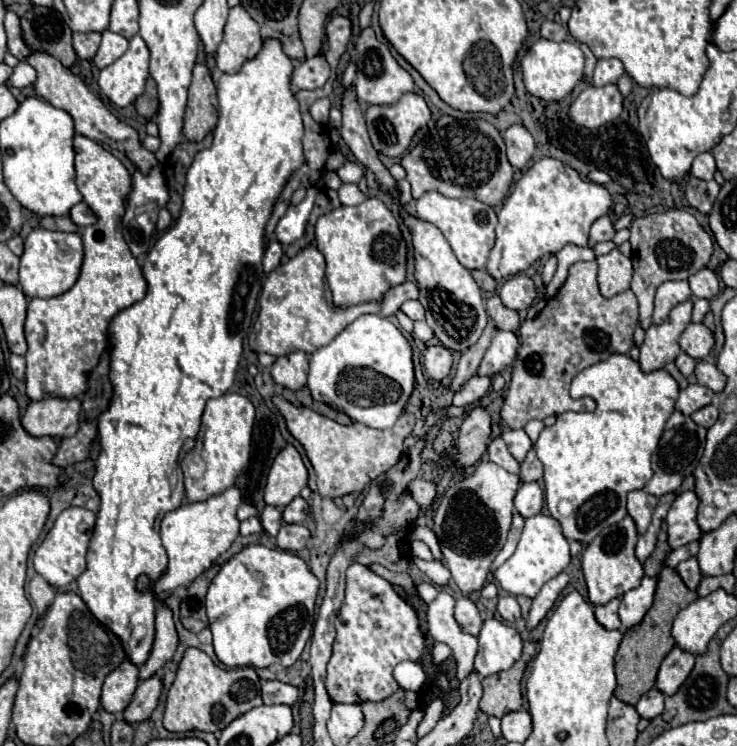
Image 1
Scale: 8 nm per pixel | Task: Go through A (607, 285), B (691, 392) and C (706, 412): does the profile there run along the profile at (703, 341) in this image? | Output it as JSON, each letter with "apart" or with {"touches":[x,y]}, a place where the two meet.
{"A":"apart","B":"apart","C":"apart"}

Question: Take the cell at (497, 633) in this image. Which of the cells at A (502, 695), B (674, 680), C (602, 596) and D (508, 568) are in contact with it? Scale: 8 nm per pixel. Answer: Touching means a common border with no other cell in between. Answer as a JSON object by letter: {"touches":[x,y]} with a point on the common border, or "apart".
{"A":{"touches":[510,666]},"B":"apart","C":"apart","D":"apart"}

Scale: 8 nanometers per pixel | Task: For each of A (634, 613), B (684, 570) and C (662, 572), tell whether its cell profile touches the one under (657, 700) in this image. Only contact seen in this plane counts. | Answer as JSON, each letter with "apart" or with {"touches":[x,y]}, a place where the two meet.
{"A":"apart","B":"apart","C":{"touches":[643,694]}}

